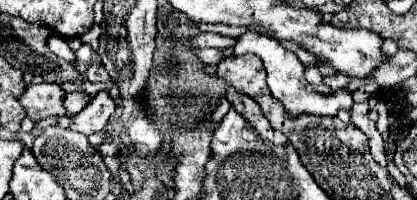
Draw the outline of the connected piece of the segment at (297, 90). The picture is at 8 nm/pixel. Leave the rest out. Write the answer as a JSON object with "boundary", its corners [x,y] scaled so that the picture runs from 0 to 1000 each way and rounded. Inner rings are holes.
{"boundary":[[[590,165],[571,195],[566,235],[561,235],[561,275],[571,285],[585,265],[609,265],[633,305],[633,335],[643,355],[643,435],[652,455],[652,475],[681,525],[691,585],[719,585],[719,575],[806,575],[815,545],[825,535],[844,535],[844,475],[830,455],[815,465],[763,465],[758,445],[748,445],[748,425],[729,395],[729,315],[710,285],[710,265],[681,245],[667,205],[652,205],[652,185],[624,175],[624,165]]]}

